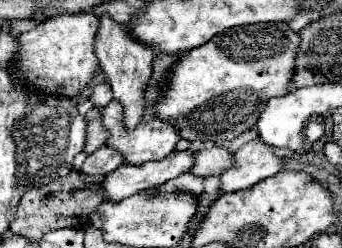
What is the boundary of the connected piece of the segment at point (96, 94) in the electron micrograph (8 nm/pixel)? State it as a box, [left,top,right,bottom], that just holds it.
[91,84,113,108]

